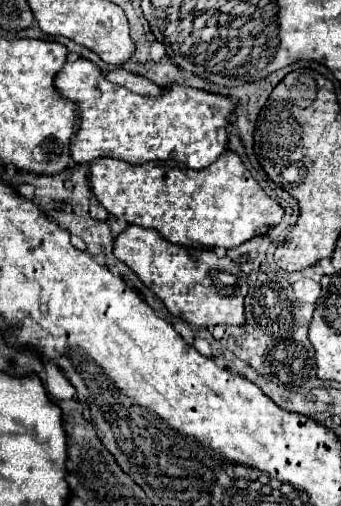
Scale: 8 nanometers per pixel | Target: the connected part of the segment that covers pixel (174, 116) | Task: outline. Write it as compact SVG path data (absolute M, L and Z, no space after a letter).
M85 58L67 62L55 78L55 88L79 104L81 126L73 138L71 156L77 164L111 156L129 164L177 160L189 168L205 168L227 150L227 126L237 104L223 94L173 82L159 98L139 96L107 82L101 70Z

